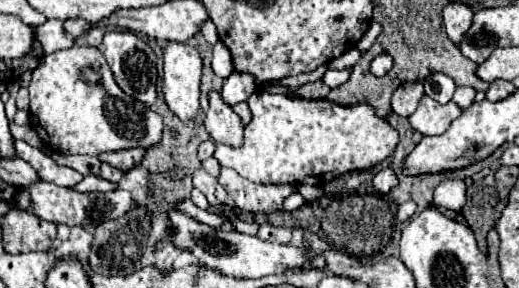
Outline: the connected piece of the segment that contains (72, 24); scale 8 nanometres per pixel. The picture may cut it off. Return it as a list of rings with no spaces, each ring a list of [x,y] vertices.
[[[75,19],[75,21],[69,21],[69,23],[65,23],[65,31],[67,31],[67,33],[71,33],[73,37],[79,37],[79,35],[87,33],[87,29],[89,29],[89,27],[93,27],[93,25],[85,23],[83,19]]]

